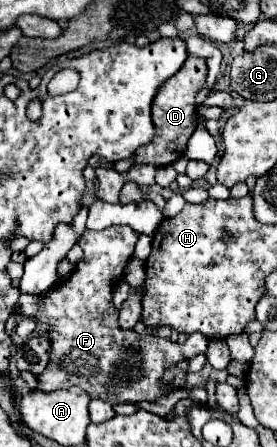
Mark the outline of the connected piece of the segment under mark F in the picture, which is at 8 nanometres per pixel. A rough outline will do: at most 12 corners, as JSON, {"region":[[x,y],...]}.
{"region":[[86,231],[64,283],[16,307],[50,327],[38,391],[112,407],[170,393],[188,355],[118,325],[112,289],[140,233]]}

